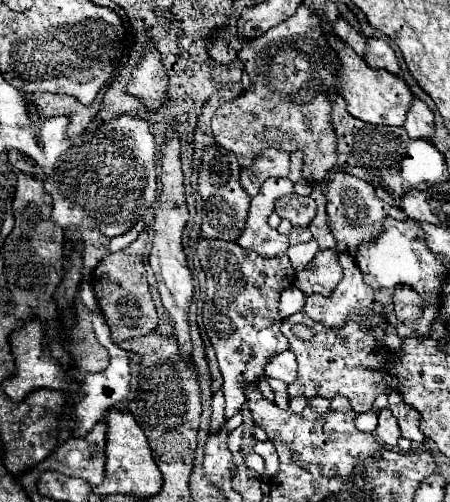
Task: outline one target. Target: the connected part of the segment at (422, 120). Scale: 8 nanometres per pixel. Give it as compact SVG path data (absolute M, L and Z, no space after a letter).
M414 99L404 129L414 139L432 139L434 137L434 113L420 99Z

